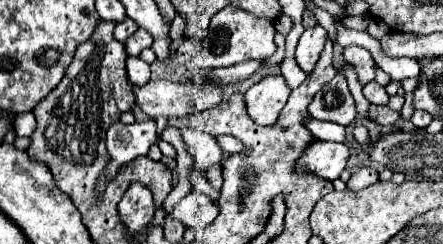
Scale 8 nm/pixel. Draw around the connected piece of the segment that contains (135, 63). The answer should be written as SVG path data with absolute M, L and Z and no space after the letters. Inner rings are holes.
M129 56L129 60L127 60L127 76L129 76L131 84L143 86L149 80L149 76L151 76L151 68L139 56L133 56L133 58Z

